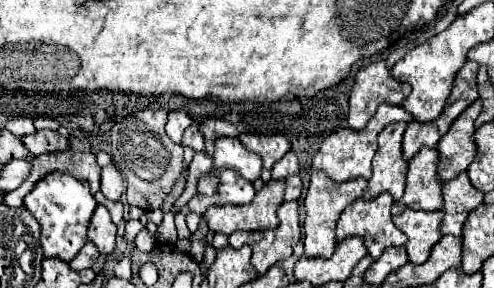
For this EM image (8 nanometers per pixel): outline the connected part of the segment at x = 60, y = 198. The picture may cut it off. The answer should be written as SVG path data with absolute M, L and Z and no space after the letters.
M55 171L37 181L37 185L25 195L23 205L35 215L41 225L41 247L45 257L59 257L63 261L71 261L87 239L89 219L97 201L89 191L87 181L79 181L71 175Z

